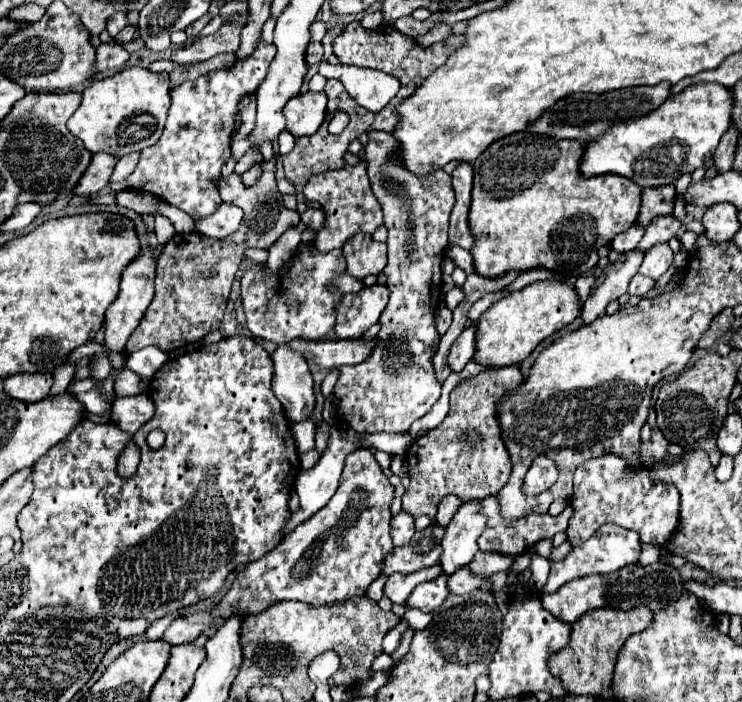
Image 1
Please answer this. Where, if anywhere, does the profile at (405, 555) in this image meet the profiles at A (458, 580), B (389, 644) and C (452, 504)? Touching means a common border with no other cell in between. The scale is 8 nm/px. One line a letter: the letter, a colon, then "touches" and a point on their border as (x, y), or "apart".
A: apart
B: apart
C: touches (439, 524)

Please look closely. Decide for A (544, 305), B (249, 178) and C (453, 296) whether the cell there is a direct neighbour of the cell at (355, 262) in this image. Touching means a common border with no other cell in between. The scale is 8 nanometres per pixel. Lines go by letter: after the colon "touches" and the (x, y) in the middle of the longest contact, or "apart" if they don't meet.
A: apart
B: apart
C: apart

